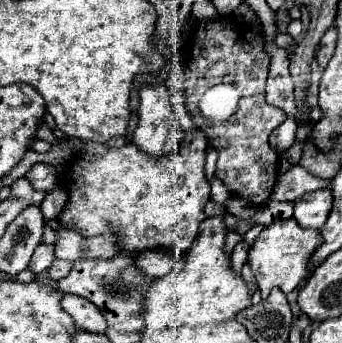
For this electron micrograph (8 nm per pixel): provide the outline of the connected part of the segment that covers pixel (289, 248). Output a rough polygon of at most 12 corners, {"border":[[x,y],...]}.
{"border":[[295,218],[261,230],[249,264],[263,300],[293,292],[323,244]]}

